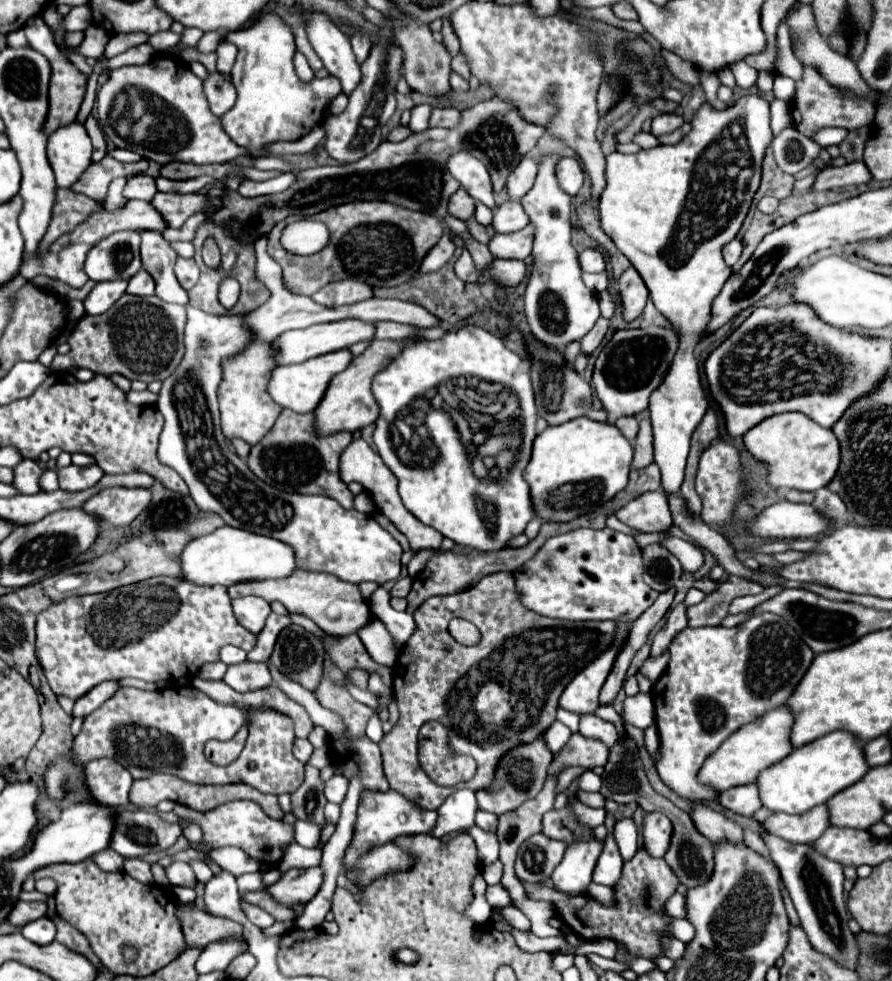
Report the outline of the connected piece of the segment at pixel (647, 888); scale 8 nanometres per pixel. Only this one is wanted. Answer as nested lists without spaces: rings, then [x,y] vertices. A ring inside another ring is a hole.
[[[644,846],[638,848],[632,860],[624,862],[622,876],[614,890],[614,906],[604,906],[592,896],[576,896],[566,902],[556,902],[556,910],[574,910],[570,914],[568,926],[574,926],[574,922],[582,922],[584,925],[598,930],[598,938],[607,938],[622,944],[628,954],[638,958],[654,960],[658,956],[664,956],[662,938],[670,936],[670,922],[672,918],[666,914],[664,904],[666,900],[676,892],[680,886],[678,876],[670,870],[664,858],[652,858]]]

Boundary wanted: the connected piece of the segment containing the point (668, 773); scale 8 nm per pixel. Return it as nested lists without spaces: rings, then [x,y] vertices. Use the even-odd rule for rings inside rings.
[[[754,614],[750,620],[734,626],[704,626],[686,628],[670,646],[672,660],[668,670],[652,688],[652,700],[656,708],[656,728],[660,736],[660,760],[656,770],[662,782],[686,800],[714,800],[718,802],[718,792],[698,780],[698,770],[704,760],[718,750],[718,746],[734,734],[740,726],[750,724],[764,712],[784,706],[792,696],[794,688],[800,684],[802,676],[814,660],[814,652],[800,640],[794,628],[778,614]]]

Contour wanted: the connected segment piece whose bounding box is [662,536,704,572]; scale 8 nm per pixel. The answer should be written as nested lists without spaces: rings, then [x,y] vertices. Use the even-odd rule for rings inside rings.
[[[668,536],[666,540],[662,540],[662,546],[666,550],[670,550],[680,560],[684,572],[696,572],[704,564],[702,550],[698,546],[692,546],[686,540],[680,540],[676,536]]]

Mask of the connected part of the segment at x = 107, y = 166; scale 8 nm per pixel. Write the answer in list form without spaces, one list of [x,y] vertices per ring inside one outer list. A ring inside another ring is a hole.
[[[110,156],[100,160],[98,164],[90,164],[86,172],[80,176],[80,180],[74,182],[72,190],[90,196],[96,202],[102,202],[106,198],[108,184],[118,176],[136,176],[148,170],[148,162],[140,160],[136,164],[122,164]]]

